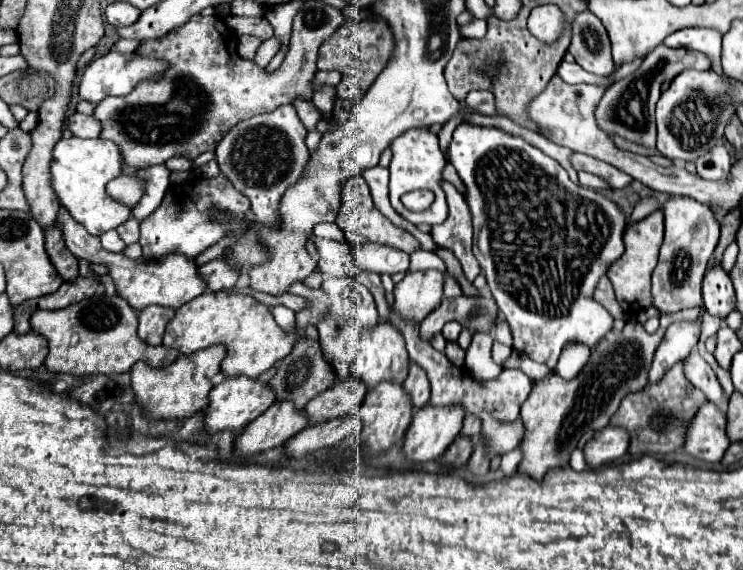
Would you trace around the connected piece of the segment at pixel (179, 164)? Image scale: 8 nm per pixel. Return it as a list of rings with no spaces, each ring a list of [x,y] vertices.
[[[171,158],[165,162],[167,170],[169,172],[185,172],[185,170],[191,170],[191,160],[187,158]]]

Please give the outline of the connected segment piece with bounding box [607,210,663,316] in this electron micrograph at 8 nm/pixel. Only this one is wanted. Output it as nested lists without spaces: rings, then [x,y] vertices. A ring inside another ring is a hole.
[[[657,210],[653,214],[649,214],[647,218],[643,218],[637,224],[631,224],[625,230],[623,236],[625,242],[625,252],[619,260],[615,260],[609,270],[607,276],[615,288],[615,296],[617,302],[621,304],[621,308],[633,316],[637,312],[641,312],[643,308],[651,306],[651,274],[657,266],[657,256],[659,256],[659,248],[663,242],[663,212]]]

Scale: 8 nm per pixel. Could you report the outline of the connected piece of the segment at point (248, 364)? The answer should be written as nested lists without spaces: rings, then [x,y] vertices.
[[[227,290],[215,294],[203,292],[201,296],[183,304],[169,320],[163,336],[163,346],[175,348],[179,350],[179,354],[189,356],[201,348],[209,348],[215,344],[227,348],[227,356],[221,362],[221,372],[225,374],[225,378],[247,376],[251,380],[257,380],[277,360],[285,358],[291,352],[295,344],[295,332],[283,332],[273,320],[271,310],[251,296]]]

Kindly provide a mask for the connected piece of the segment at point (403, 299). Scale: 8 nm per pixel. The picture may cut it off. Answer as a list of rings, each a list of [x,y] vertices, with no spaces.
[[[439,270],[407,272],[407,276],[395,284],[395,302],[391,310],[405,322],[421,322],[443,298],[445,274]]]

